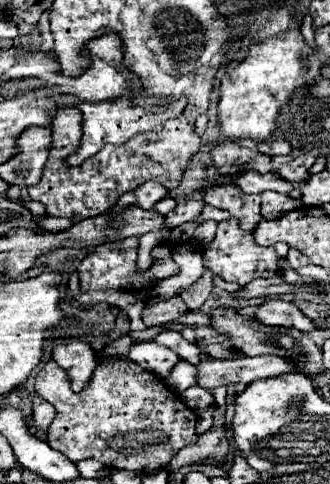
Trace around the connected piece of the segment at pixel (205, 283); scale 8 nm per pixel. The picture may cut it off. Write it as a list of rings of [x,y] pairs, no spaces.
[[[206,270],[200,278],[198,278],[198,282],[194,282],[190,288],[186,288],[180,296],[182,296],[182,300],[186,302],[186,306],[188,306],[188,312],[196,312],[204,302],[206,302],[206,298],[210,296],[210,292],[212,292],[212,288],[214,288],[214,274],[210,272],[210,270]]]

